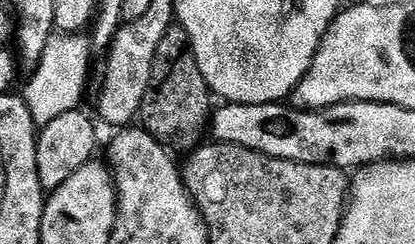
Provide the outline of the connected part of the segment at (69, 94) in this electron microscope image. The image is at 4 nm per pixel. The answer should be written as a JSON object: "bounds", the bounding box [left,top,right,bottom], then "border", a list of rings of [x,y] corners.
{"bounds":[23,34,93,125],"border":[[[52,34],[38,64],[34,65],[31,77],[23,88],[25,111],[36,125],[45,125],[53,118],[66,112],[74,113],[79,99],[83,96],[83,86],[87,82],[87,62],[93,50],[90,39],[83,34]]]}

